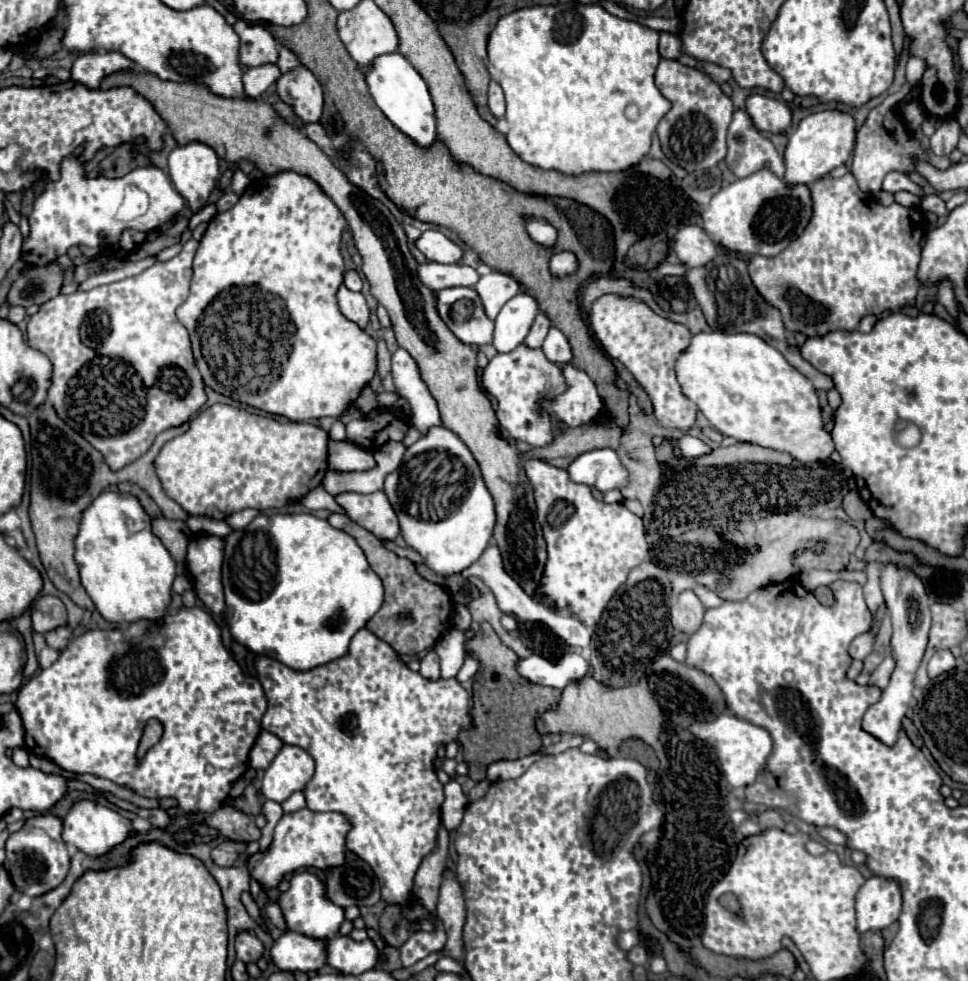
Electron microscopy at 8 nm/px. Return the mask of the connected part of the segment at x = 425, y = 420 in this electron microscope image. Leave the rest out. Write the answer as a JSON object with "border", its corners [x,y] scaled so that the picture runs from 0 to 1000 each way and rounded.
{"border":[[[409,356],[405,360],[405,384],[411,403],[417,405],[424,413],[421,431],[428,437],[440,443],[444,435],[457,433],[452,413],[448,411],[448,405],[444,403],[440,390],[434,384],[432,372],[419,356]]]}

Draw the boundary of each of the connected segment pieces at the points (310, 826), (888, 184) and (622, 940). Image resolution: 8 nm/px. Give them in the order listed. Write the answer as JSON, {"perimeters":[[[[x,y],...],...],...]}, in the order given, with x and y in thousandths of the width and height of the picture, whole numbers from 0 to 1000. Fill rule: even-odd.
{"perimeters":[[[[310,825],[304,829],[291,831],[283,845],[283,855],[277,867],[264,870],[256,876],[258,890],[264,898],[269,898],[271,906],[285,904],[291,894],[300,888],[326,884],[326,886],[341,886],[355,880],[355,859],[357,849],[362,847],[362,839],[351,829],[324,829],[320,825]]],[[[919,174],[911,187],[911,193],[917,197],[926,197],[926,195],[938,195],[950,203],[955,203],[955,195],[948,187],[944,187],[936,176],[928,176],[928,174]]],[[[657,947],[645,949],[645,951],[638,953],[638,963],[640,963],[640,967],[645,967],[645,969],[651,969],[655,963],[659,963],[659,959],[661,959],[661,955],[659,955],[659,949],[657,949]]]]}

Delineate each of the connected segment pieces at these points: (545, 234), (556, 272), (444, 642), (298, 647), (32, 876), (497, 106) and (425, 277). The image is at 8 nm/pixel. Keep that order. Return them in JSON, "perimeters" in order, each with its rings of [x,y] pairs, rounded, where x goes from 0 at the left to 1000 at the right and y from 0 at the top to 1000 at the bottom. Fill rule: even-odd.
{"perimeters":[[[[541,221],[541,223],[543,223],[543,235],[550,242],[550,246],[570,256],[576,246],[576,233],[570,231],[564,223],[554,221]]],[[[579,256],[568,260],[568,278],[572,282],[587,282],[597,274],[597,264],[591,256]]],[[[463,641],[457,645],[452,655],[448,657],[450,668],[455,670],[455,690],[465,692],[471,690],[475,684],[479,672],[481,672],[481,662],[479,662],[479,645],[473,641]]],[[[318,523],[267,525],[254,539],[240,541],[233,531],[194,527],[192,535],[205,545],[223,545],[233,551],[229,596],[233,607],[233,635],[242,653],[260,666],[285,672],[300,682],[318,684],[360,666],[362,651],[393,621],[397,600],[382,580],[376,562],[360,543],[345,539],[337,529]]],[[[39,831],[29,835],[21,847],[8,853],[4,882],[19,908],[31,914],[39,914],[54,908],[66,898],[72,886],[72,874],[68,867],[68,859],[64,857],[62,851],[64,851],[64,837],[60,833]]],[[[508,83],[506,91],[504,91],[504,109],[512,121],[521,119],[521,95],[512,83]]],[[[444,268],[444,270],[432,270],[432,282],[436,288],[448,297],[461,295],[461,293],[490,293],[496,284],[496,278],[488,274],[486,270],[457,270],[457,268]]]]}

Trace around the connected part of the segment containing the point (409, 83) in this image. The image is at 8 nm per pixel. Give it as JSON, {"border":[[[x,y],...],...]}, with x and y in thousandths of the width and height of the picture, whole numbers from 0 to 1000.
{"border":[[[413,54],[403,56],[390,56],[382,68],[370,66],[370,70],[376,74],[378,87],[382,91],[382,97],[386,99],[388,107],[395,111],[395,115],[409,127],[415,136],[426,140],[434,150],[444,150],[450,142],[450,119],[448,119],[448,107],[442,95],[442,89],[434,74],[424,66],[419,58]]]}

